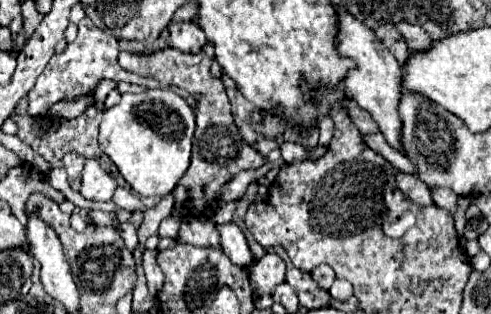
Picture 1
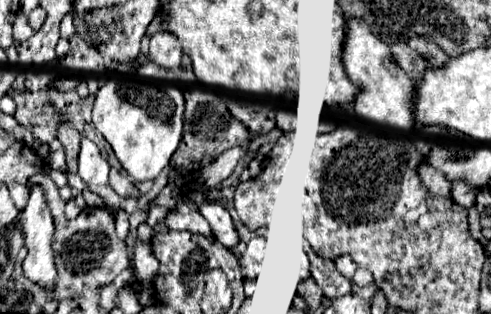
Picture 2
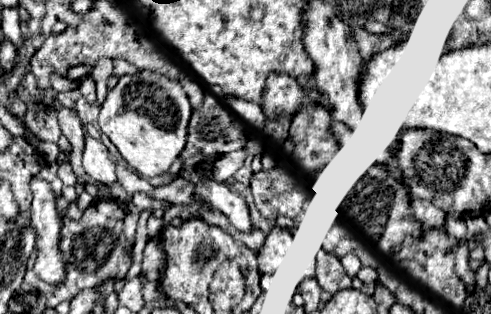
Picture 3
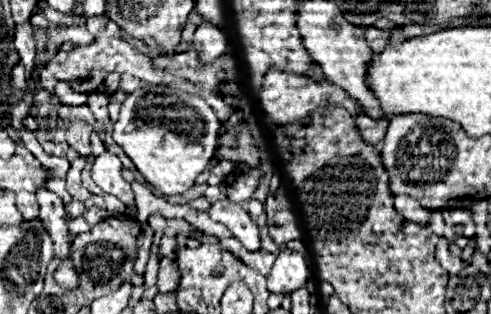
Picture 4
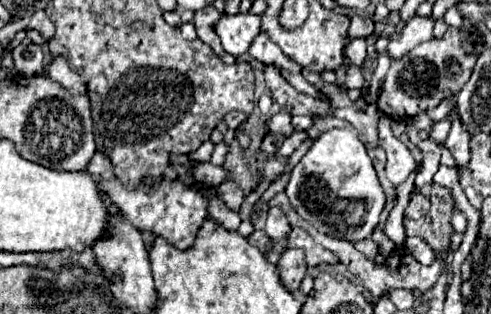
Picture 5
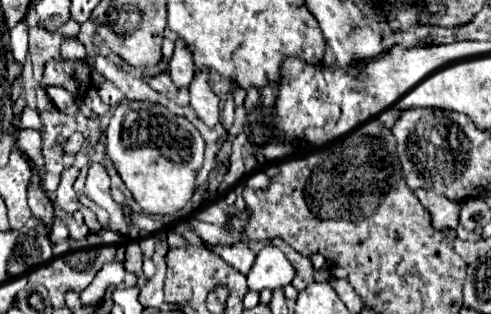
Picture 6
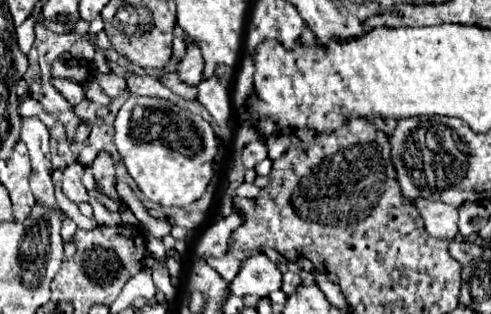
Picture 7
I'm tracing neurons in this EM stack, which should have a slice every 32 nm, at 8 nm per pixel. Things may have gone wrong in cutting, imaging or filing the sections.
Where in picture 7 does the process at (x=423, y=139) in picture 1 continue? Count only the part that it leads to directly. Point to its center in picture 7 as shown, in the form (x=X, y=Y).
(x=442, y=159)

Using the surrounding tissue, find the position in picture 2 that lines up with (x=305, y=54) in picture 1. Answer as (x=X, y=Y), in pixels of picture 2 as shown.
(x=289, y=70)

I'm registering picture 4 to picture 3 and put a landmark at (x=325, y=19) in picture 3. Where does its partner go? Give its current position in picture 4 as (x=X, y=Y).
(x=329, y=22)

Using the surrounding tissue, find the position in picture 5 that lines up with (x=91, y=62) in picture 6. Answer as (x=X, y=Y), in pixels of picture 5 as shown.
(x=383, y=281)

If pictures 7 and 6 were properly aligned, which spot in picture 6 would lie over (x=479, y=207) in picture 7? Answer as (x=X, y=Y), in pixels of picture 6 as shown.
(x=481, y=203)

